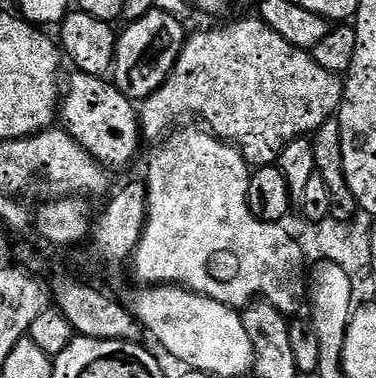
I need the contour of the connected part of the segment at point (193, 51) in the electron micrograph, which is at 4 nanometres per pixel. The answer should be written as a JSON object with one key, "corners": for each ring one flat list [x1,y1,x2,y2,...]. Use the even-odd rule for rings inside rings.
{"corners":[[261,17,242,18,223,30,202,30,187,37,168,80,156,92,152,92,152,96,141,99,142,136,146,140,165,139,168,131,181,123,178,122,181,118,199,114,207,122,203,123,210,133,236,147,242,153,242,159,249,162,251,167,273,166,288,143,313,135,314,131,337,115,338,107,342,104,343,85,339,75,324,72,324,68,316,64,313,53,290,46,288,40,272,32]]}

